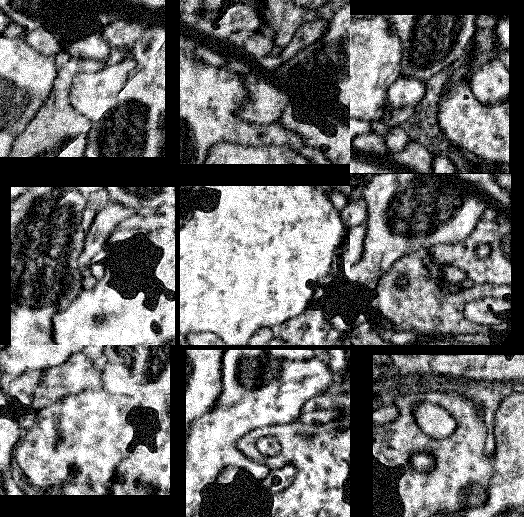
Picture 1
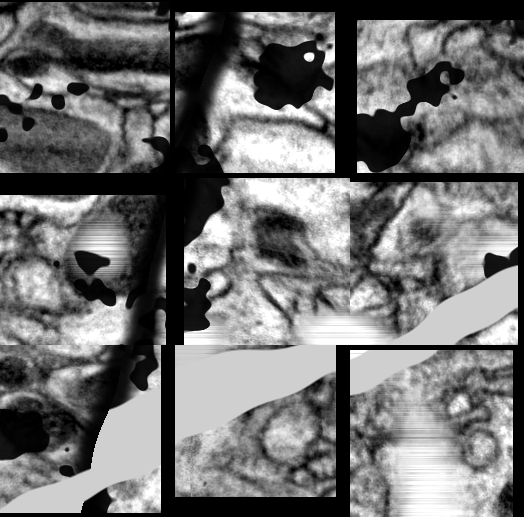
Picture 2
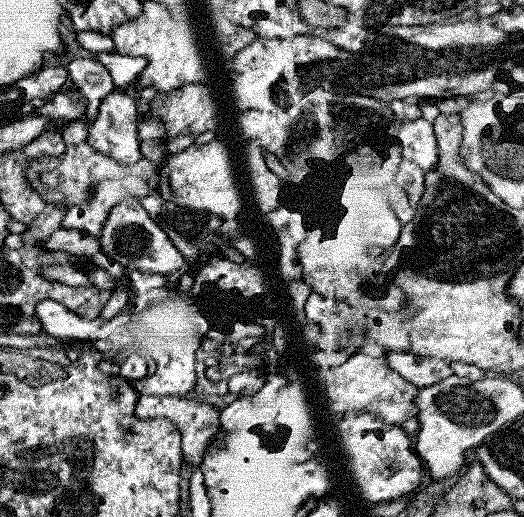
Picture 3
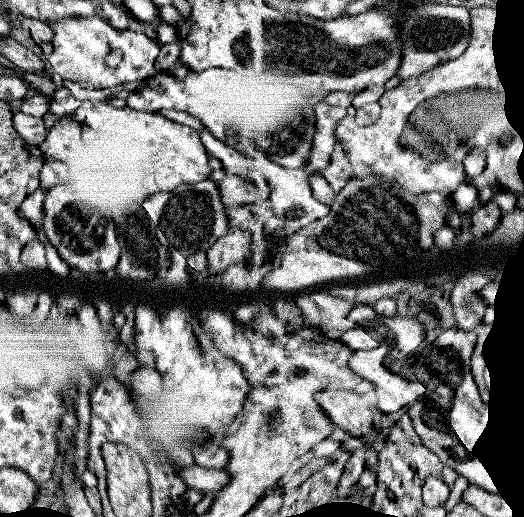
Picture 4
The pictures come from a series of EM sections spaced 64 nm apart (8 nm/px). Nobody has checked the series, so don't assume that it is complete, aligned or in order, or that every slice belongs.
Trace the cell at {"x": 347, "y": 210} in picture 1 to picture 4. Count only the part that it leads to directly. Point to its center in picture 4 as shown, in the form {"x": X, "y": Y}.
{"x": 64, "y": 144}

